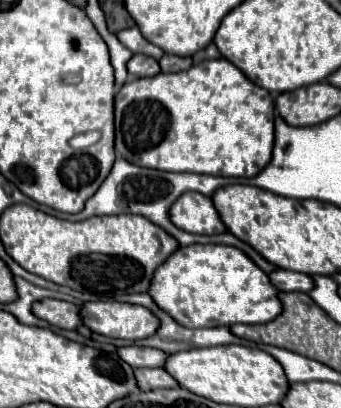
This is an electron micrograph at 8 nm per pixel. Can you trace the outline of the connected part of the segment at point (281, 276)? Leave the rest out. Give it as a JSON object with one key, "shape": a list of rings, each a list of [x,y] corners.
{"shape":[[[274,270],[268,278],[270,282],[276,284],[278,290],[284,290],[284,292],[310,292],[314,286],[310,276],[290,272],[290,270]]]}

